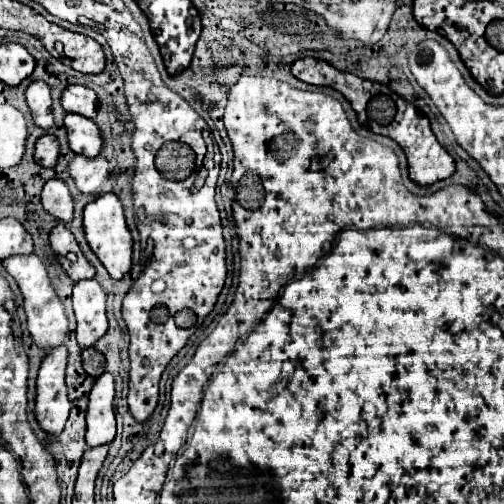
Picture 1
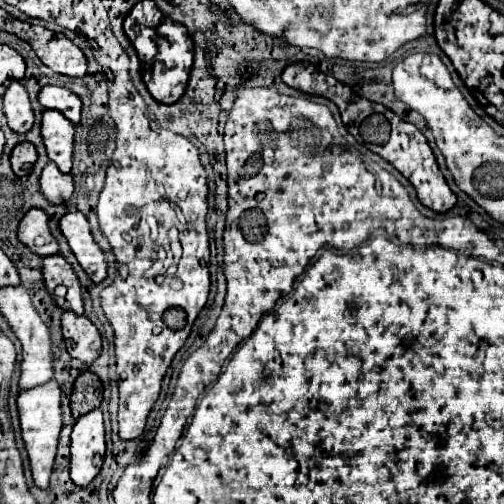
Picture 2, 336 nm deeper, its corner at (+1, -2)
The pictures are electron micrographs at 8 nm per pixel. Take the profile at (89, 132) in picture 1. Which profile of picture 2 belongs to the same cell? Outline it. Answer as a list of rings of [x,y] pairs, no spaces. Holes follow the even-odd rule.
[[[45,109],[41,119],[41,137],[47,149],[49,161],[57,165],[61,173],[71,171],[73,157],[73,123],[65,119],[59,111]]]

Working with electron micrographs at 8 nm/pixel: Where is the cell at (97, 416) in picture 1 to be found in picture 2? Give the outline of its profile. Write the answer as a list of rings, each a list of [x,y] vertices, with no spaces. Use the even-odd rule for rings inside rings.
[[[95,409],[77,419],[71,433],[71,481],[79,487],[87,487],[101,471],[105,455],[105,427],[103,413]]]

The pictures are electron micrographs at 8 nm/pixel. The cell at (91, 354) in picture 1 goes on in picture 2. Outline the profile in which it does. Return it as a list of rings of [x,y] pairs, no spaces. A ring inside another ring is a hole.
[[[91,371],[81,373],[77,377],[77,381],[73,385],[73,393],[71,393],[73,417],[77,419],[77,417],[97,409],[101,405],[101,391],[103,391],[103,385],[95,373],[91,373]]]

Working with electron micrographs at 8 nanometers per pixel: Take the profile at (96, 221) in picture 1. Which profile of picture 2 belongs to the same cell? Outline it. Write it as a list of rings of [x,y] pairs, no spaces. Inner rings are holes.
[[[71,211],[63,215],[59,221],[59,229],[65,235],[79,265],[89,275],[89,279],[95,283],[103,281],[107,275],[105,255],[99,249],[99,245],[93,241],[85,215],[81,215],[81,211]]]

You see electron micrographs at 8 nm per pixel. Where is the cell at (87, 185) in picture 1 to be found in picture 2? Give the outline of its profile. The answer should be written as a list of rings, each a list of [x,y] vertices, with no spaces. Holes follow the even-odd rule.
[[[49,163],[39,177],[39,189],[45,195],[45,199],[49,199],[49,203],[61,205],[73,195],[73,177],[57,171],[57,167]]]

